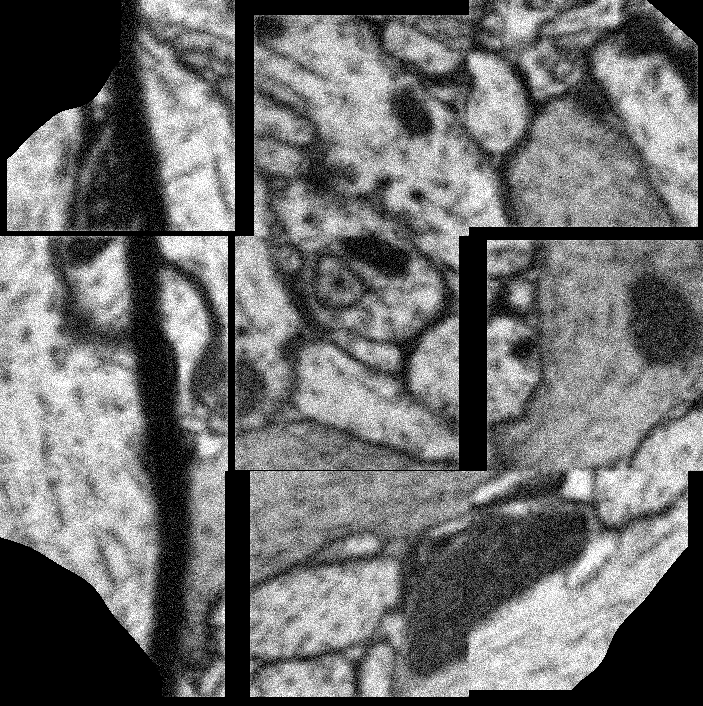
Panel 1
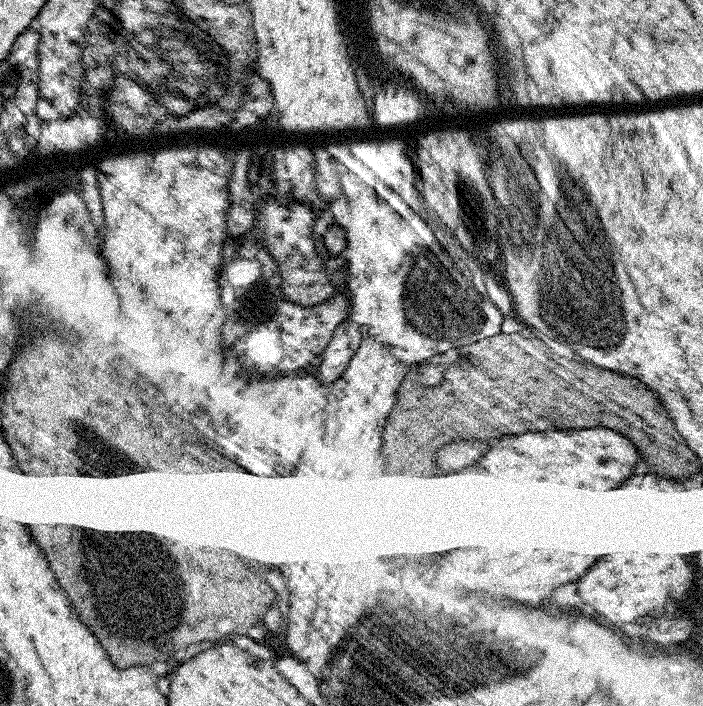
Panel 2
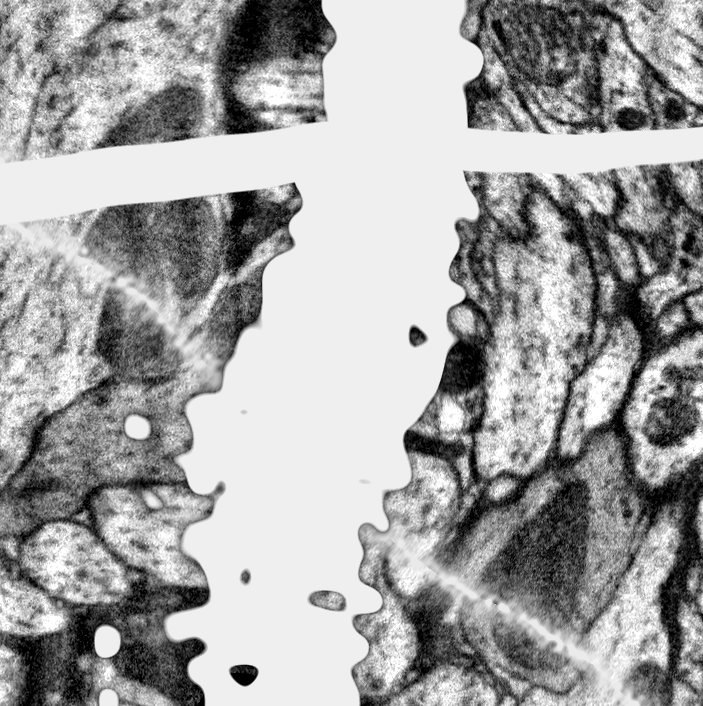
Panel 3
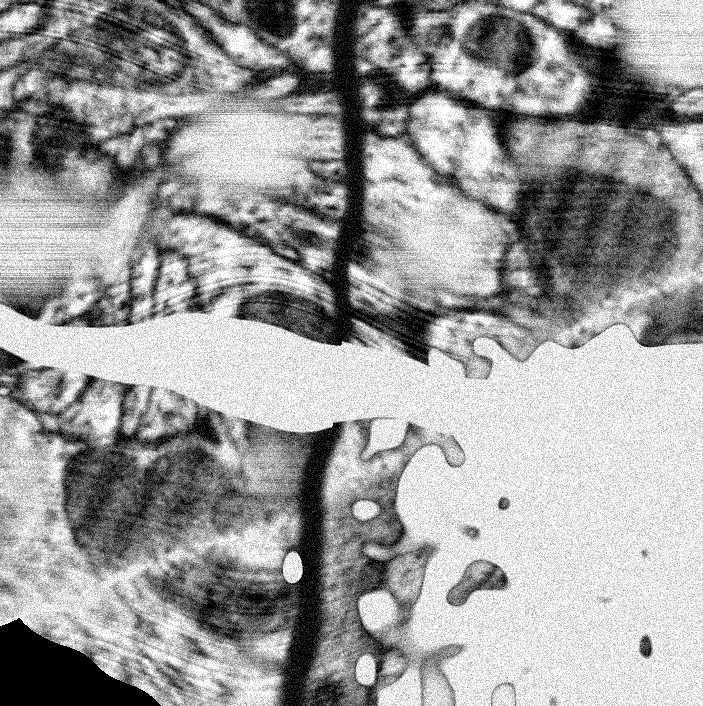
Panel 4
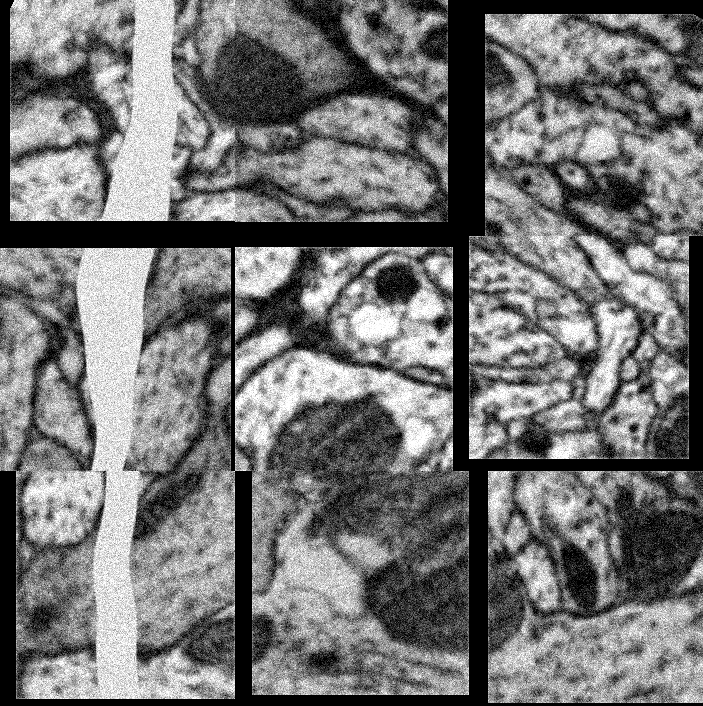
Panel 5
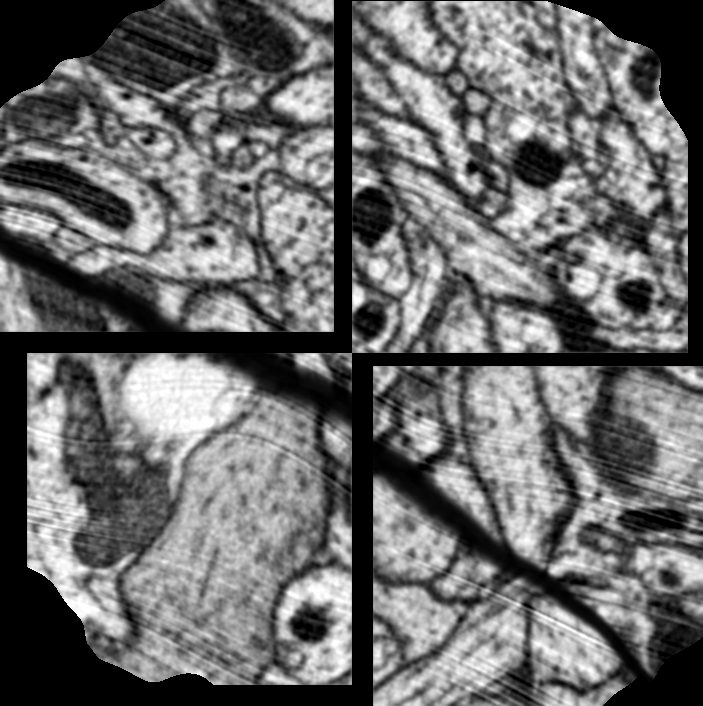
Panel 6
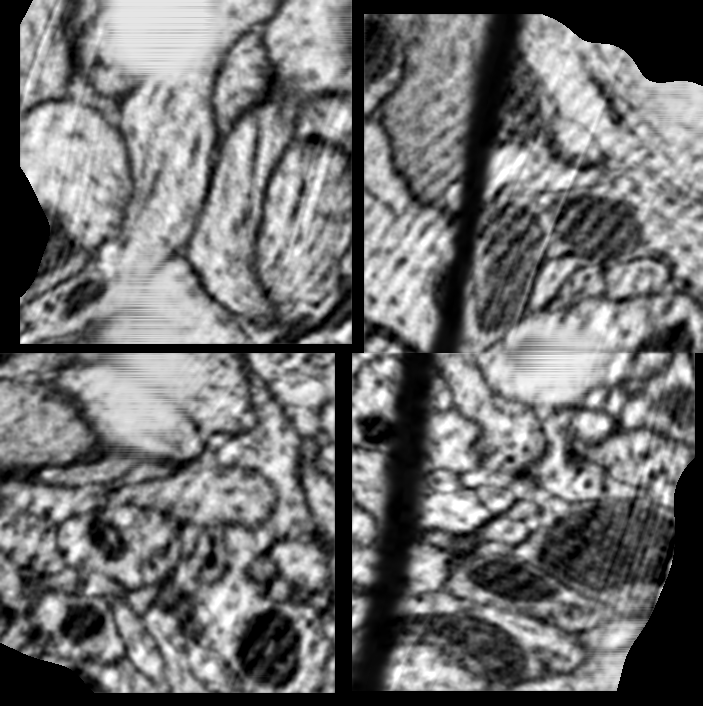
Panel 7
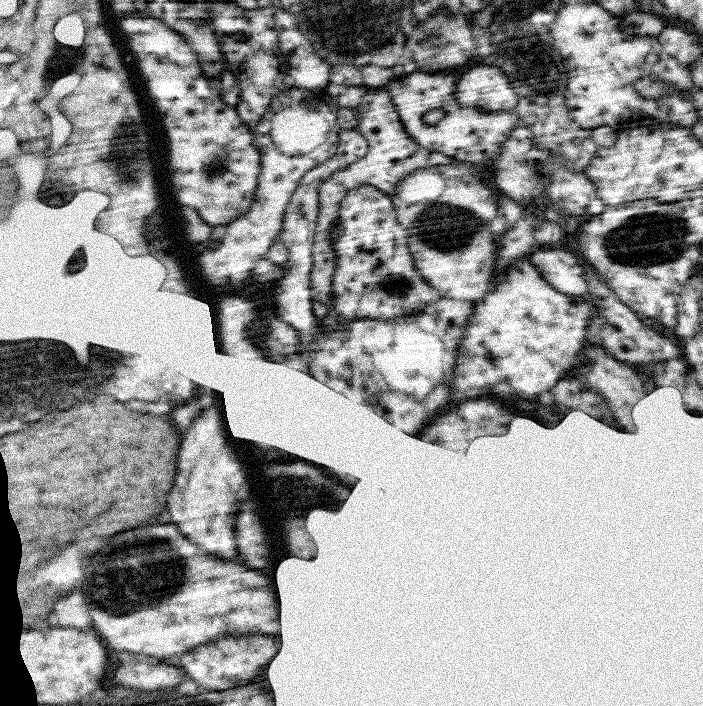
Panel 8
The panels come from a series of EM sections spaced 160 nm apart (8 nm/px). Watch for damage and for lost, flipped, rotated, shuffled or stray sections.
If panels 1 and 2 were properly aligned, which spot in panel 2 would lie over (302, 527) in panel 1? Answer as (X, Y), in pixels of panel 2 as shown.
(505, 413)

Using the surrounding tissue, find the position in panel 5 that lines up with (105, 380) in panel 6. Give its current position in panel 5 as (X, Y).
(383, 638)

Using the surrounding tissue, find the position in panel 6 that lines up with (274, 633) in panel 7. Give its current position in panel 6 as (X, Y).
(524, 170)

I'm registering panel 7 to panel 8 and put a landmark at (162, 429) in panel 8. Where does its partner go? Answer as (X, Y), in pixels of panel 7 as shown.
(446, 162)

